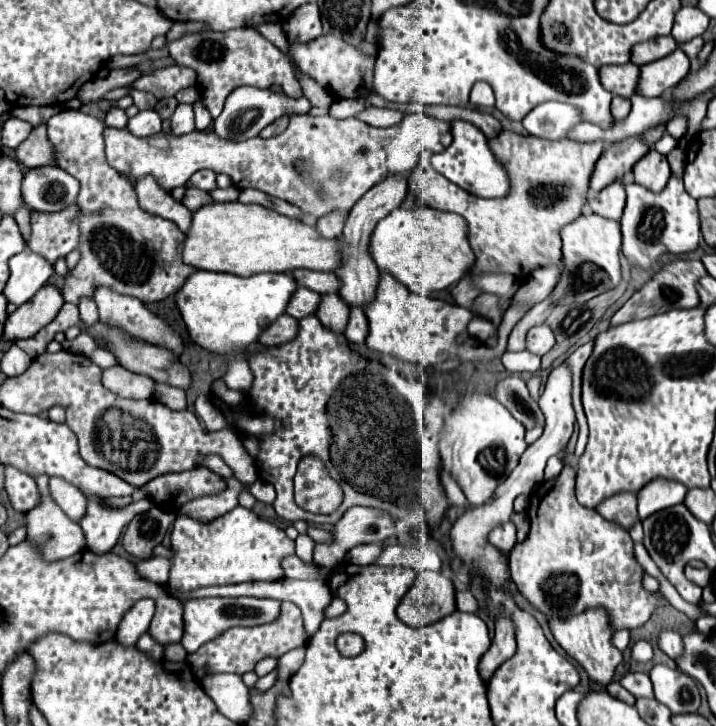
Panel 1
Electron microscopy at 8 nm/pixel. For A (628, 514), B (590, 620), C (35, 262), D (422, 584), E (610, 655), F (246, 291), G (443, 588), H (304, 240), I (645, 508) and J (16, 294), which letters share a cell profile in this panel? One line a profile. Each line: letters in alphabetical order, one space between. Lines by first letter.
A
B E
C J
D G
F
H
I

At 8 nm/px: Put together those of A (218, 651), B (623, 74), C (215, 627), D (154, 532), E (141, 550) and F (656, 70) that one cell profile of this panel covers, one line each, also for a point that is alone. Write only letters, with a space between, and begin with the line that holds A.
A
B
C
D E
F

